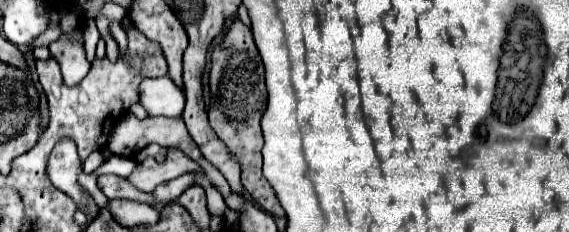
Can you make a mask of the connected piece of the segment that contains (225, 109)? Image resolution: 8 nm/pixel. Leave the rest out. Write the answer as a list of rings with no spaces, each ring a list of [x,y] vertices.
[[[236,18],[224,40],[212,50],[210,60],[210,126],[218,134],[220,140],[226,142],[226,146],[236,154],[236,158],[242,164],[242,186],[246,194],[268,214],[272,216],[284,216],[284,210],[280,202],[276,200],[276,194],[268,180],[262,176],[262,130],[260,130],[260,118],[266,110],[266,84],[264,84],[264,66],[258,54],[258,48],[254,44],[252,32],[246,24]]]

